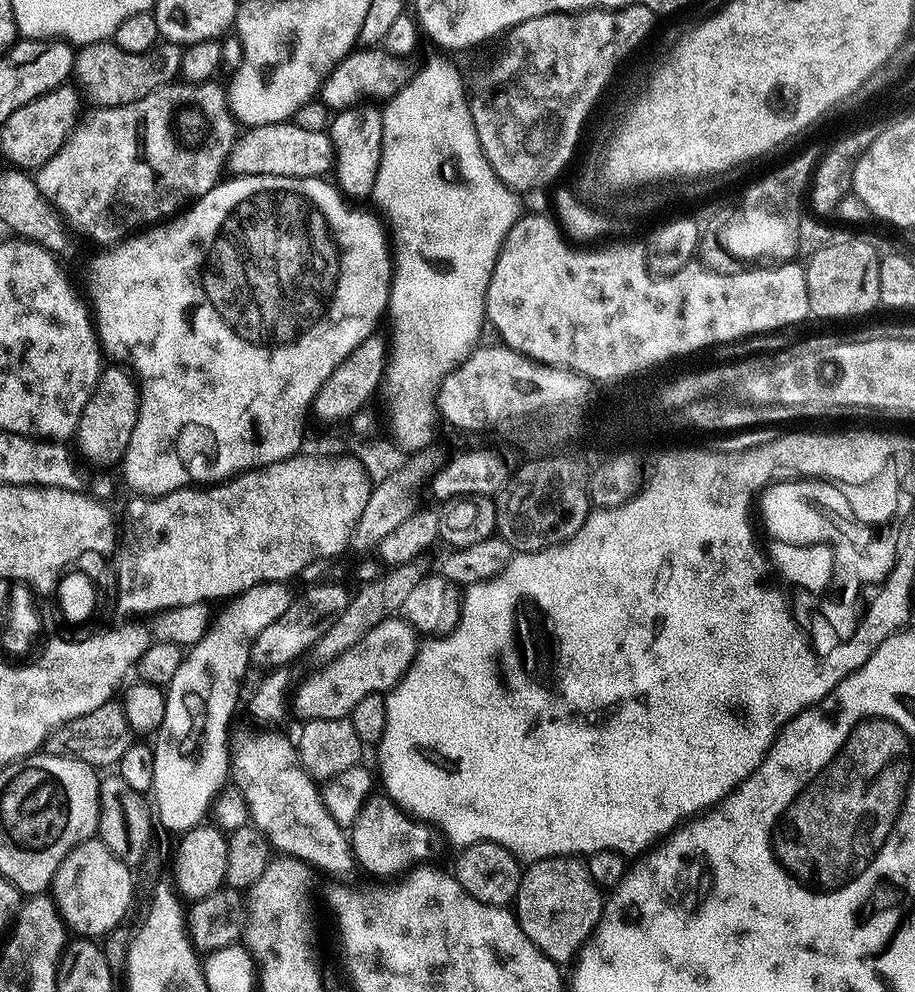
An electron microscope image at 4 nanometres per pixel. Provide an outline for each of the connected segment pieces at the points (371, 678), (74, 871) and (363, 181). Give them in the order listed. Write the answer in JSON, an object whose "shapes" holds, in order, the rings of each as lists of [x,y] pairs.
{"shapes":[[[[389,618],[378,622],[365,634],[361,641],[358,641],[354,646],[350,646],[340,657],[336,657],[336,659],[325,665],[320,673],[310,677],[299,691],[298,689],[295,691],[294,712],[296,708],[301,721],[321,720],[322,718],[343,720],[351,717],[354,706],[358,706],[358,702],[362,702],[362,698],[387,694],[396,687],[396,683],[410,670],[417,649],[418,633],[407,621],[401,618]]],[[[93,838],[79,844],[64,859],[52,879],[50,895],[64,923],[77,937],[103,938],[125,923],[124,915],[132,904],[132,872],[101,839]]],[[[357,102],[351,108],[339,109],[333,115],[330,125],[332,147],[336,150],[334,183],[345,197],[356,202],[363,201],[360,200],[363,196],[365,198],[371,197],[376,175],[380,169],[382,118],[384,114],[379,107],[375,108],[372,104],[375,103]]]]}

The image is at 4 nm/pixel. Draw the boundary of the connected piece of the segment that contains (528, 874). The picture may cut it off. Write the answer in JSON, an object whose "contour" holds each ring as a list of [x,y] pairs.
{"contour":[[[575,856],[533,860],[523,869],[514,901],[516,920],[526,938],[555,964],[568,966],[580,955],[604,913],[605,897],[590,878],[587,863]]]}

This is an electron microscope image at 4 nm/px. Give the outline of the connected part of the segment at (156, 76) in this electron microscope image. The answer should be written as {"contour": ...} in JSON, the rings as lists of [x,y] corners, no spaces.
{"contour":[[[99,40],[97,44],[83,45],[76,52],[74,80],[87,95],[89,92],[97,100],[97,105],[115,108],[138,102],[146,98],[146,94],[173,83],[180,76],[181,66],[182,48],[178,44],[157,42],[142,54],[130,54],[119,48],[115,42]]]}

